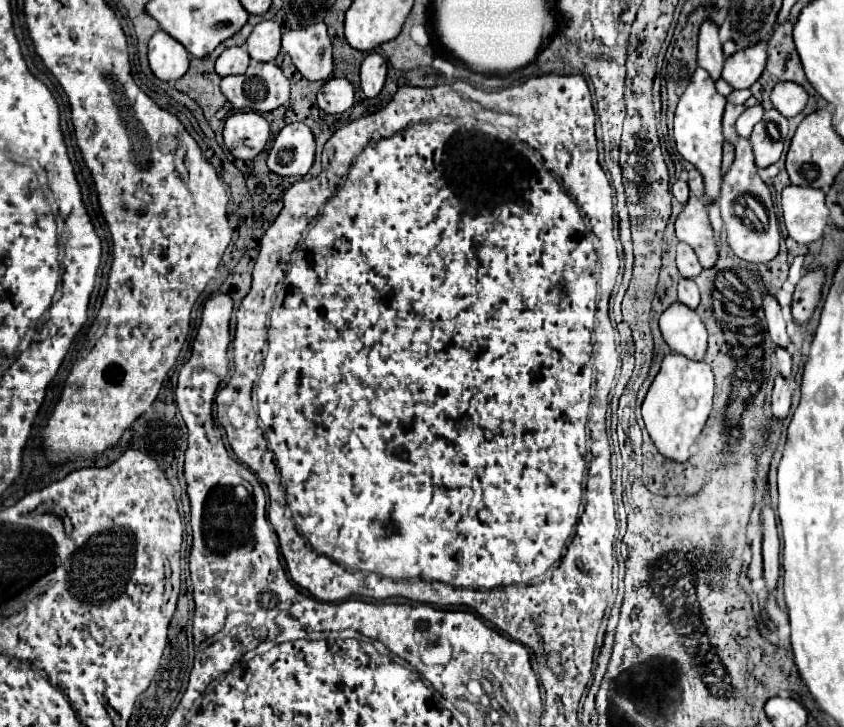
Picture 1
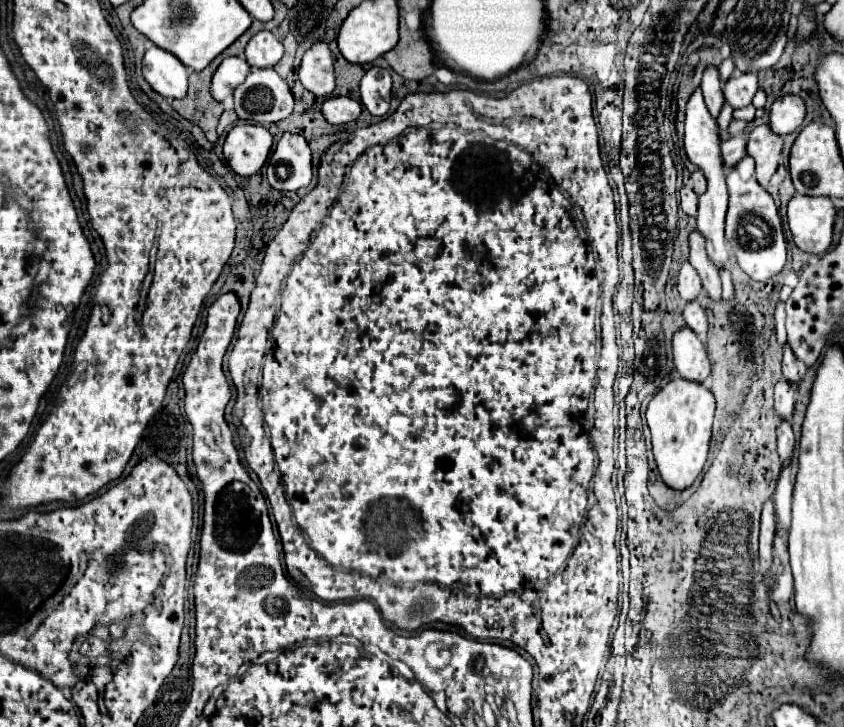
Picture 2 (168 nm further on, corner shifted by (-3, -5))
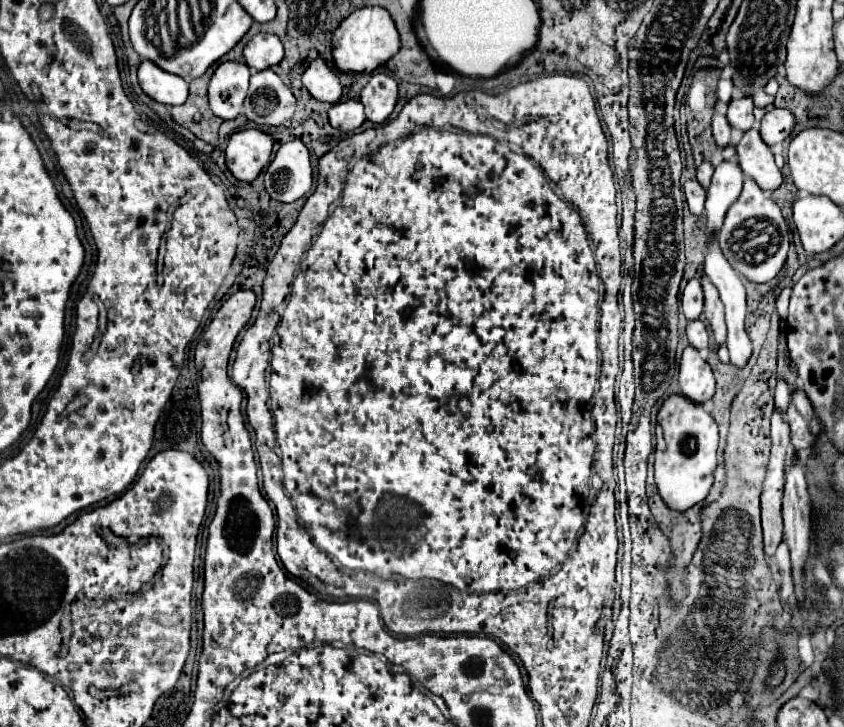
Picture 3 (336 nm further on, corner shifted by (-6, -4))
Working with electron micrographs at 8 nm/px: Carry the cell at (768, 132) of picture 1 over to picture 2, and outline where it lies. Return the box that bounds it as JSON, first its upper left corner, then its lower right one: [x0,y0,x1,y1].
[746,124,784,186]

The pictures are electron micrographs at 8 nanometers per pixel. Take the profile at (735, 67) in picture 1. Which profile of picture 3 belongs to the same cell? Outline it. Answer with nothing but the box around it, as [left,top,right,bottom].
[727,97,755,131]

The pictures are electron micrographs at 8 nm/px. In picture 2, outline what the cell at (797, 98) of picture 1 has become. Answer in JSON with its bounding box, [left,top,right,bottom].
[770,96,806,134]

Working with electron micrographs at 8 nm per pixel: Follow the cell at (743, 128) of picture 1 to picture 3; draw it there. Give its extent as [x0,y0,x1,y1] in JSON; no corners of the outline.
[705,161,743,233]

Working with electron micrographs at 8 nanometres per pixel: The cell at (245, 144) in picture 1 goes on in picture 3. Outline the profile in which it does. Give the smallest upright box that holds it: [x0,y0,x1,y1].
[225,129,273,183]

